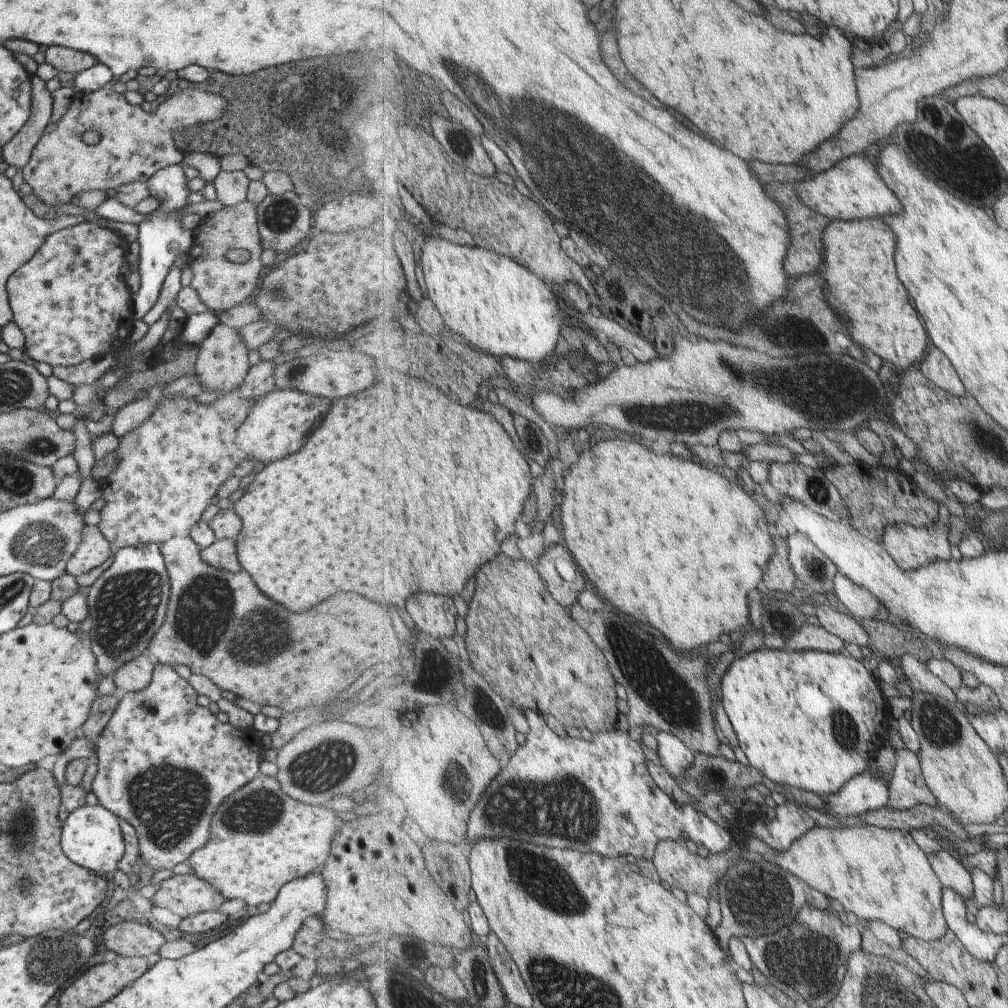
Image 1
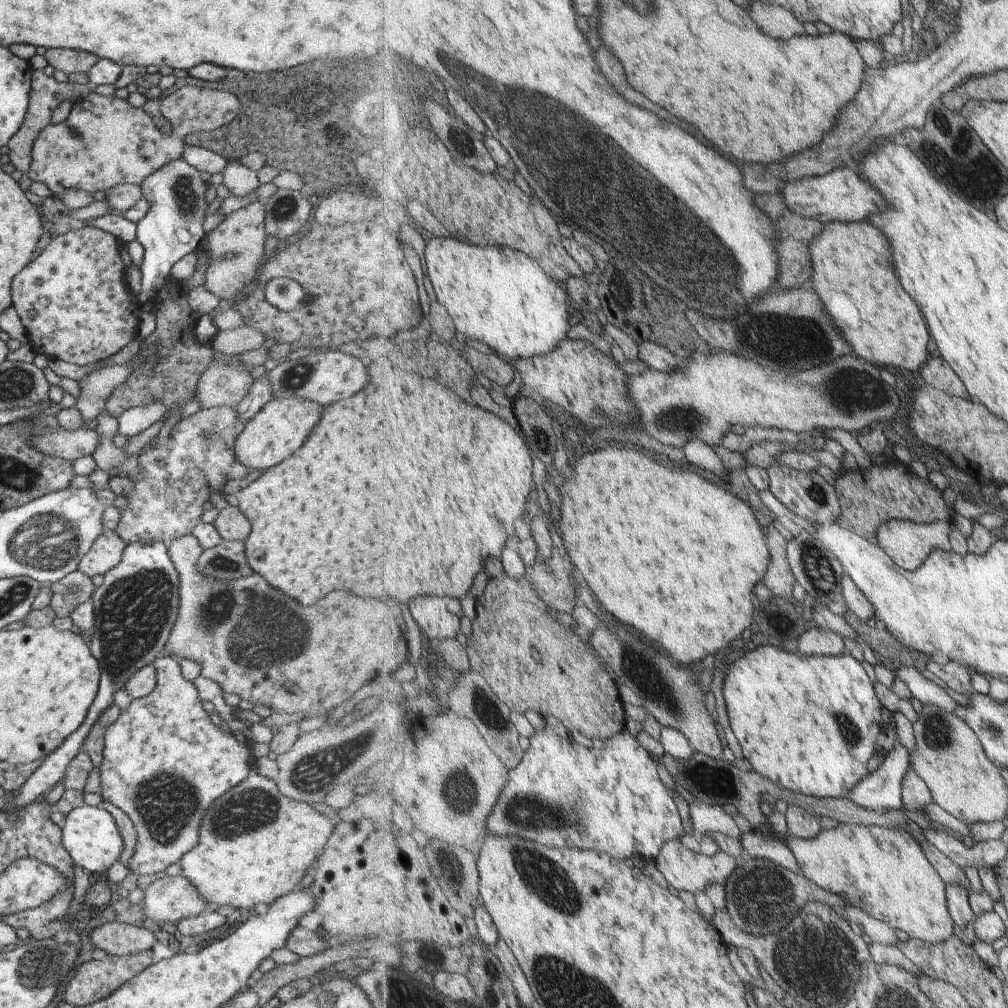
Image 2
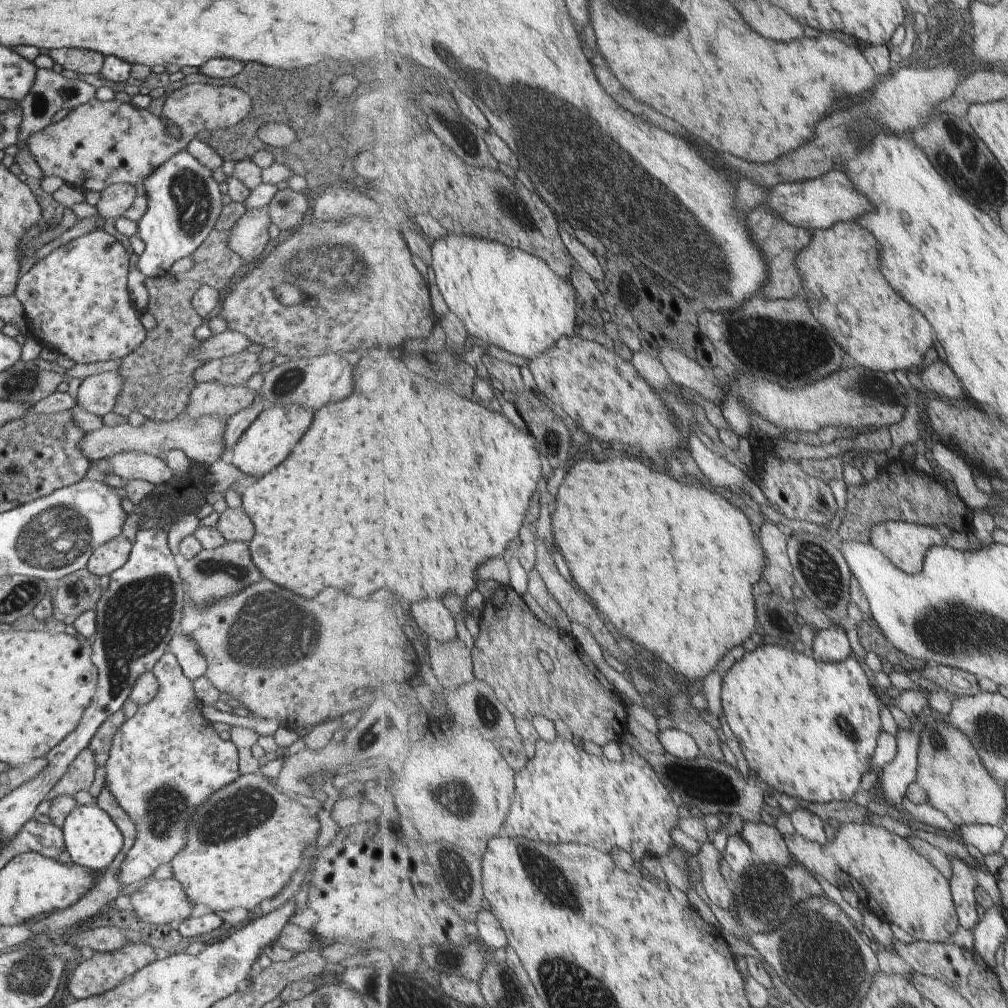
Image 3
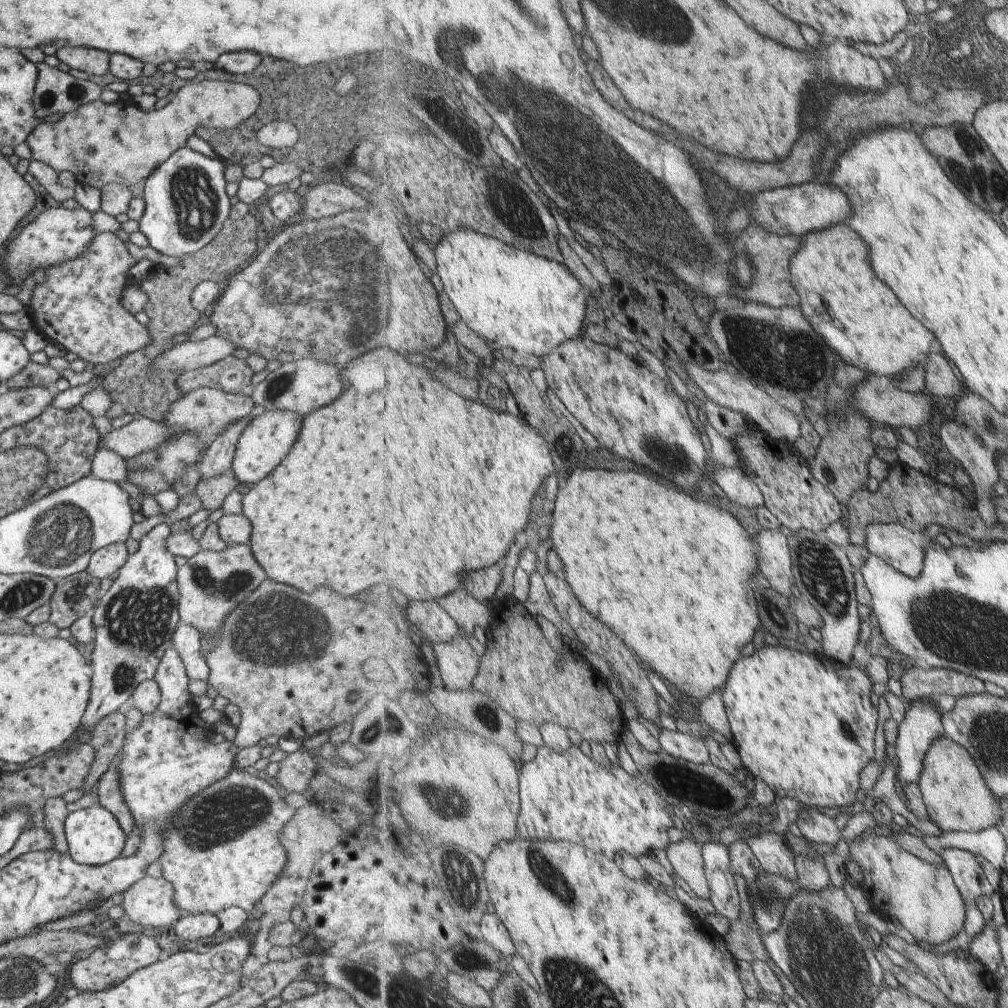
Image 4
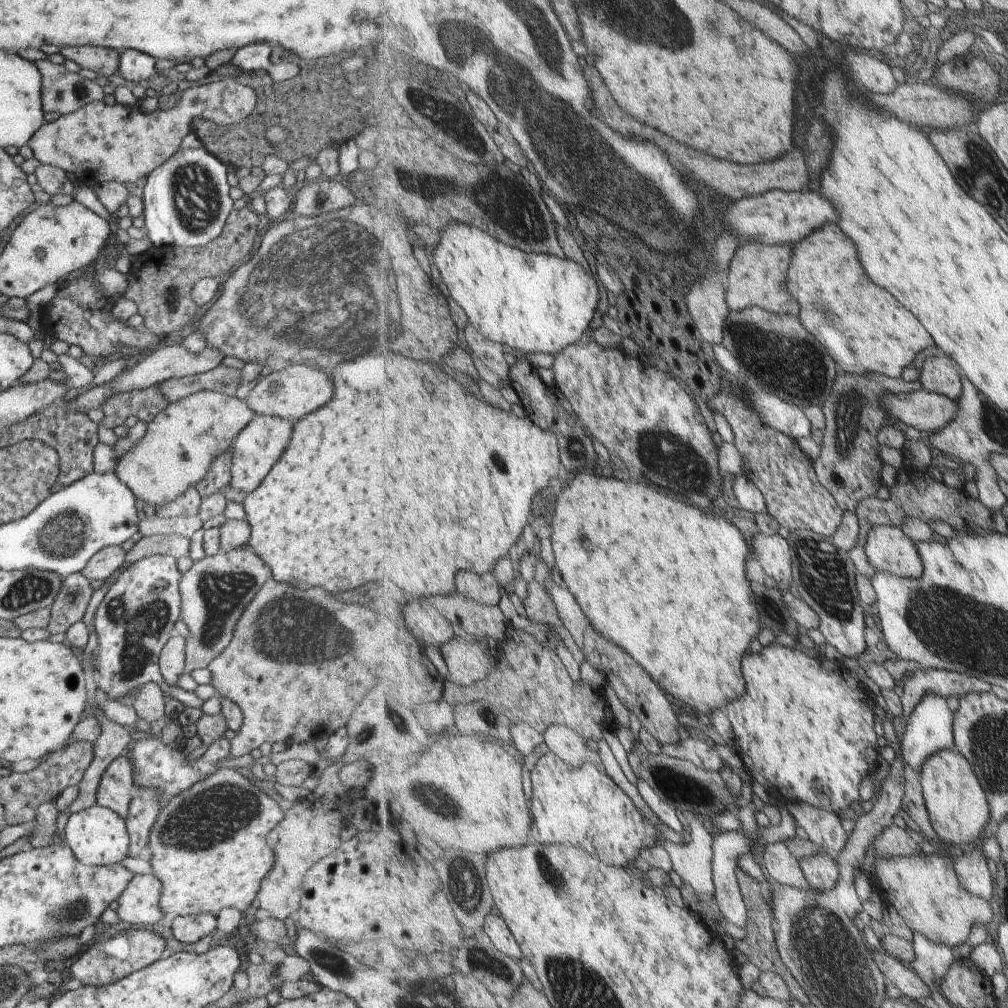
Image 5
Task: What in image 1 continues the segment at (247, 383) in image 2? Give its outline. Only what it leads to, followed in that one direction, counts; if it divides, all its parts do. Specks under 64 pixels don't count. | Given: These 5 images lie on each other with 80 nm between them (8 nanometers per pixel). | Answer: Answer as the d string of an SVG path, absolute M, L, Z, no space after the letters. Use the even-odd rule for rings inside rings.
M221 324L213 327L213 330L197 346L198 353L194 366L195 374L206 391L217 392L221 398L237 392L249 370L246 346L239 340L236 329Z

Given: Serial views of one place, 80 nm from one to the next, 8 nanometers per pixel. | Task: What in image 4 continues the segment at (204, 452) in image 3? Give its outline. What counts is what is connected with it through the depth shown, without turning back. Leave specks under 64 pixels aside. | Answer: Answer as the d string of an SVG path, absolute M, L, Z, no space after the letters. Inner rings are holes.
M145 417L133 419L130 423L113 429L107 435L99 436L98 448L115 451L122 459L135 456L160 445L174 433L174 429L161 422Z

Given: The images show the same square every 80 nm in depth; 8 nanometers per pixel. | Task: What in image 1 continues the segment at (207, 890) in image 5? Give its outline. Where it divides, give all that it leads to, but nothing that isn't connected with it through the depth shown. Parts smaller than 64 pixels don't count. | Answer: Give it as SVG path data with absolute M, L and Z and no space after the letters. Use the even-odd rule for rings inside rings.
M261 774L255 775L246 785L241 786L226 796L213 811L210 820L210 836L208 841L197 850L187 857L186 862L189 863L191 868L190 873L195 875L199 880L211 885L224 899L239 898L245 904L257 906L258 904L270 904L272 900L277 896L279 889L289 881L300 879L301 877L311 874L313 870L320 869L324 860L327 858L330 849L330 840L333 833L338 831L338 828L343 824L337 817L330 805L306 805L301 801L293 800L289 798L280 788L279 782L274 778L263 776Z

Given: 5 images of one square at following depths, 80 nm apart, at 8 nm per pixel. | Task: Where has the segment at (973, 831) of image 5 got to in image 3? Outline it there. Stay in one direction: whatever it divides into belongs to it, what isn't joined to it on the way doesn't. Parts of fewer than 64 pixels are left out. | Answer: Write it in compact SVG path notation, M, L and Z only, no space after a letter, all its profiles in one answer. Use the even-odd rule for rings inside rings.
M928 718L918 756L918 783L928 794L928 804L940 810L957 827L996 825L1003 820L1007 800L998 780L987 770L977 747L946 721Z

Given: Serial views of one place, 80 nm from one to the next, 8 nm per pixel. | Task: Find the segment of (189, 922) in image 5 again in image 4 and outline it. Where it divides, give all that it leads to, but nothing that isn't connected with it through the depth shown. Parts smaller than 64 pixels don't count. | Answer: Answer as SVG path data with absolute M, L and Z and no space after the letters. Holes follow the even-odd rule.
M209 913L181 914L172 924L173 932L175 932L177 938L183 940L191 941L207 938L219 928L218 918L215 918L215 916Z

